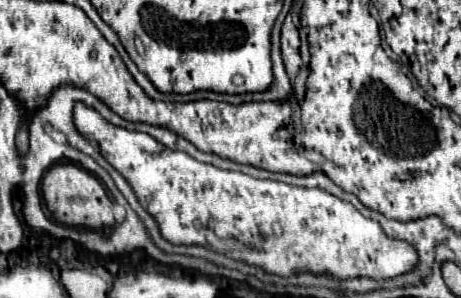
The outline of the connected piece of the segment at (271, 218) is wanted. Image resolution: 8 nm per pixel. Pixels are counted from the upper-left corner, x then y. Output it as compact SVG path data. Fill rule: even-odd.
M83 103L75 105L73 117L77 129L87 139L95 139L101 145L103 157L129 181L139 203L157 219L161 235L171 243L207 245L205 229L209 227L215 231L217 237L235 237L243 245L247 245L249 253L243 255L245 263L259 265L265 271L281 277L289 277L295 271L313 271L313 273L331 273L341 279L357 275L389 279L417 265L417 251L409 243L389 239L377 221L363 217L351 203L341 201L339 197L327 191L293 187L281 181L253 179L237 171L223 171L215 165L193 159L187 153L173 151L147 133L115 127L109 121L105 121L95 109L85 107Z

